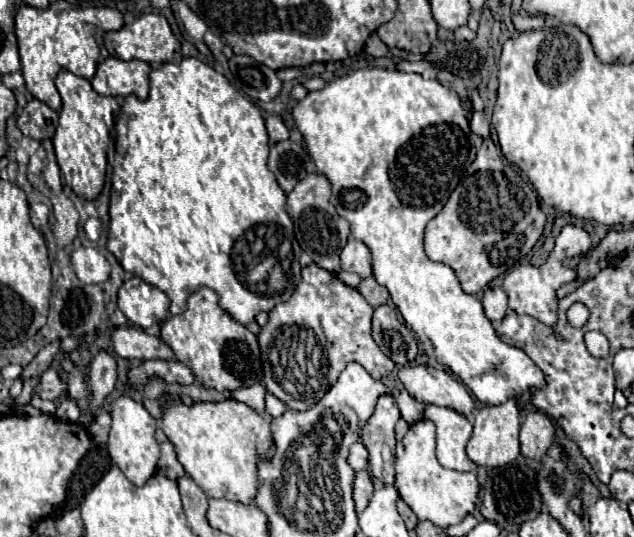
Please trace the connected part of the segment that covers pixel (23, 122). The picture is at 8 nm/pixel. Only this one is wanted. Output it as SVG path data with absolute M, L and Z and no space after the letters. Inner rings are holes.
M32 99L26 103L16 125L26 137L32 137L36 141L50 139L56 131L56 125L58 125L58 113L52 111L46 103Z

